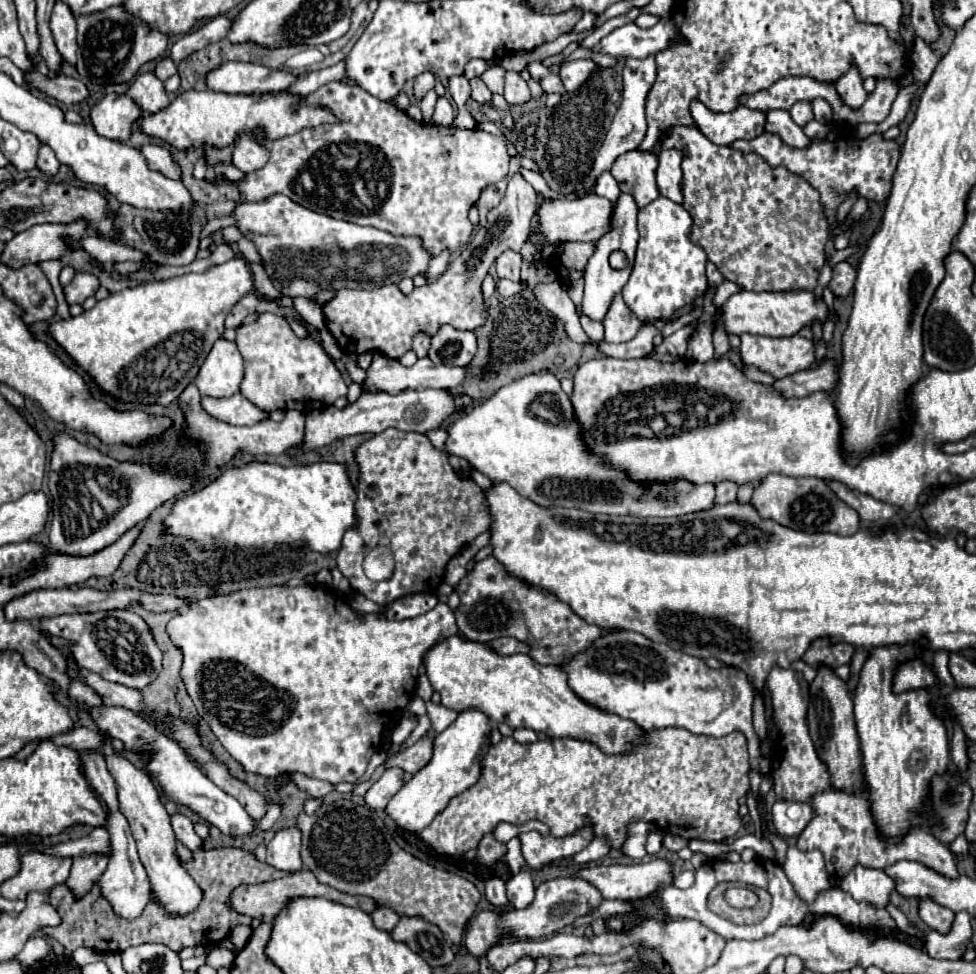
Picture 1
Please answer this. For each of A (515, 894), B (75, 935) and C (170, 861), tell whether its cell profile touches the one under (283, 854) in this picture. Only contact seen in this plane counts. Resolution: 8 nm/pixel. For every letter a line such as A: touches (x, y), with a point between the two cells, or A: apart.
A: apart
B: touches (274, 867)
C: apart

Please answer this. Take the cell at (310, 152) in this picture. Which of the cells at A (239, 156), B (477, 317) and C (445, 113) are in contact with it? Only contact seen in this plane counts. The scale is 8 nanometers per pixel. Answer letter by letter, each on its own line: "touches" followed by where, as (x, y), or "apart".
A: touches (267, 158)
B: touches (470, 237)
C: touches (442, 125)

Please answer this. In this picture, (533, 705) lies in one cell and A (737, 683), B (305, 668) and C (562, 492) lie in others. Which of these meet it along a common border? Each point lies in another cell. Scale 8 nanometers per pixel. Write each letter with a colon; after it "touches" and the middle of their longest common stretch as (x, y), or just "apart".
A: touches (599, 707)
B: touches (435, 645)
C: apart

